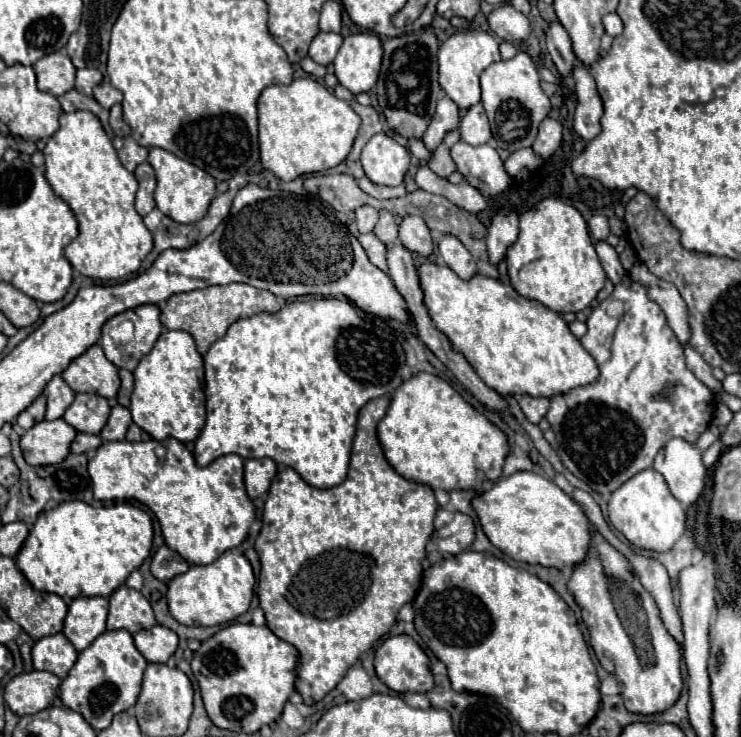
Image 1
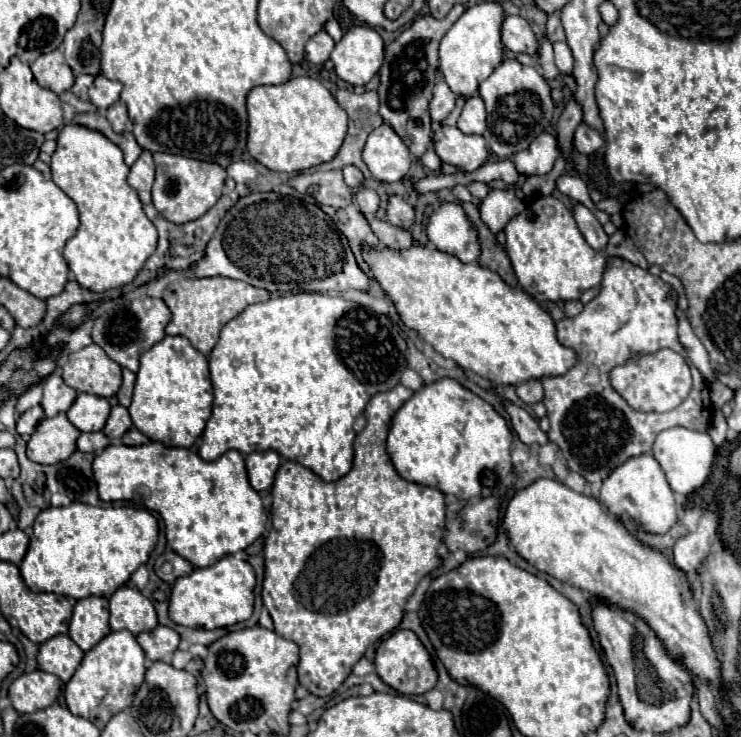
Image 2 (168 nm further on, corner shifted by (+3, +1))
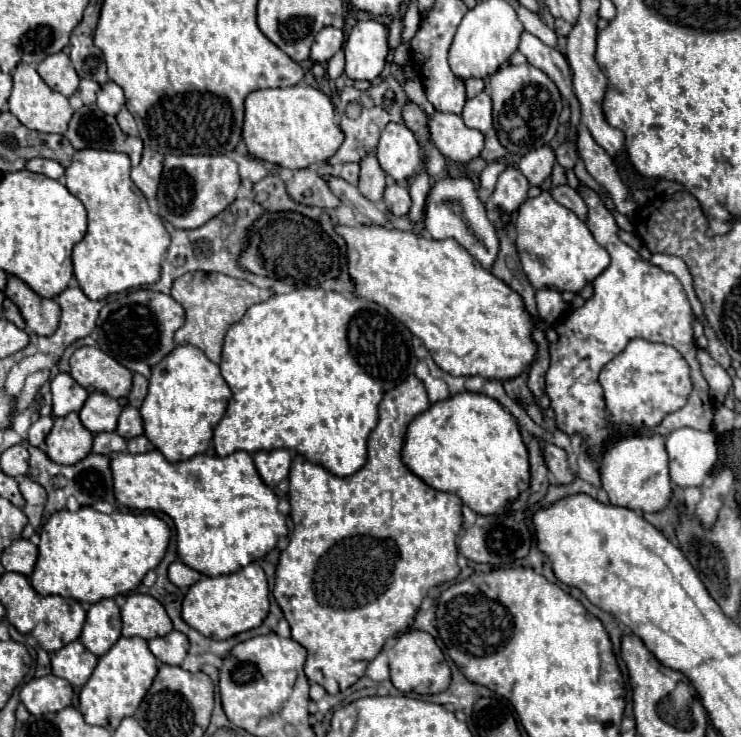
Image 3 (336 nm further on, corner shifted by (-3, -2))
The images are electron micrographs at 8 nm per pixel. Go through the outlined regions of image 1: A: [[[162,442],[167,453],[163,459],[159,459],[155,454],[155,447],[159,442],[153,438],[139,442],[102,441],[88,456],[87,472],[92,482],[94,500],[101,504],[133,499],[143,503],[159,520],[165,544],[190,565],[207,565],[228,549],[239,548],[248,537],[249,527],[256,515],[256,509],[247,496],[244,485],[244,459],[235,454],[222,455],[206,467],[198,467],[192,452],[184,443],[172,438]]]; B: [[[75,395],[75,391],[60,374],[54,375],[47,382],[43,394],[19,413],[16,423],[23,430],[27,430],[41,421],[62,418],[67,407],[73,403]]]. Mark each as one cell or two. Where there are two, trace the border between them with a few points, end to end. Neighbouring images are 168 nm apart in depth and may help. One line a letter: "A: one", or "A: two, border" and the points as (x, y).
A: one
B: two, border (43, 392), (45, 395), (44, 419)

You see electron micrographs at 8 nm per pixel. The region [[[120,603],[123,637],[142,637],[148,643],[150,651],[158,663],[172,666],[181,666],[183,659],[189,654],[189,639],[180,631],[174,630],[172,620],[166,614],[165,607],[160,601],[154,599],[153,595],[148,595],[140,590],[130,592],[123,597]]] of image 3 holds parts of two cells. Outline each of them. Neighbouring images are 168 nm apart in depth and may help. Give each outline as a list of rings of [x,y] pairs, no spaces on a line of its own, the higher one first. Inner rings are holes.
[[[140,590],[130,592],[120,603],[123,637],[142,637],[148,641],[162,637],[174,630],[172,620],[166,614],[165,607]]]
[[[170,631],[169,634],[147,641],[150,651],[158,663],[181,666],[183,659],[189,654],[189,639],[180,631]]]

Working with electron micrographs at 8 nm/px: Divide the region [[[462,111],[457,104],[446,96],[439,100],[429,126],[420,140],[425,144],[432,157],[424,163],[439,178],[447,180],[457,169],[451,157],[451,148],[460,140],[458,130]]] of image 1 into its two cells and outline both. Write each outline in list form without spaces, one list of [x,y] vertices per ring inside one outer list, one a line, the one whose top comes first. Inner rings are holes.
[[[446,96],[439,100],[429,126],[422,133],[420,140],[430,152],[435,152],[439,144],[450,131],[458,129],[462,111],[457,104]]]
[[[458,129],[450,131],[439,144],[439,147],[432,152],[432,157],[424,163],[439,178],[447,180],[448,177],[457,169],[455,161],[451,157],[451,148],[460,140]]]

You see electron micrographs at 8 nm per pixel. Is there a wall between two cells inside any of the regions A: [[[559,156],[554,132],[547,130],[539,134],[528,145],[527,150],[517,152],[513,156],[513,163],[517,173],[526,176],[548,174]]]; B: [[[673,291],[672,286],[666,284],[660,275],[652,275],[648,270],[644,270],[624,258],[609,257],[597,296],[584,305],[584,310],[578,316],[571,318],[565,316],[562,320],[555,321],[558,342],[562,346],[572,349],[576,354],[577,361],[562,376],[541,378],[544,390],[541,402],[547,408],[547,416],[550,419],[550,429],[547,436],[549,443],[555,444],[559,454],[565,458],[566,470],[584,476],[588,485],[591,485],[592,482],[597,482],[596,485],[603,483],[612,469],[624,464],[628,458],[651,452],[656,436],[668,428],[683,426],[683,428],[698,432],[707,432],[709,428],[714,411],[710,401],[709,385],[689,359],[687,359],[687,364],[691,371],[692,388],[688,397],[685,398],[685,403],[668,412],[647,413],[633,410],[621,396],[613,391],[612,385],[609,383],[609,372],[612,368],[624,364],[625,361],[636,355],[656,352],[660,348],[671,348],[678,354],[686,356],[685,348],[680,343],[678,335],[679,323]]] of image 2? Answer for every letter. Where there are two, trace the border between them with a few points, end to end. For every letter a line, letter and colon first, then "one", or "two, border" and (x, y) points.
A: one
B: one

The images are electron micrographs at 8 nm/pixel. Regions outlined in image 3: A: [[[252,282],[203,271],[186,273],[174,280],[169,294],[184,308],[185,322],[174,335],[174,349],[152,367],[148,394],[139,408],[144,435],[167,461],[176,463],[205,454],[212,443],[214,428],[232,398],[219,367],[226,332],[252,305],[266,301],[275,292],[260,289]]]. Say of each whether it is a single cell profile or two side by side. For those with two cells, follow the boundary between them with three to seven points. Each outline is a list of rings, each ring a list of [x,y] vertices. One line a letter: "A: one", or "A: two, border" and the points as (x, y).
A: two, border (175, 346), (178, 344), (193, 344), (218, 364)

